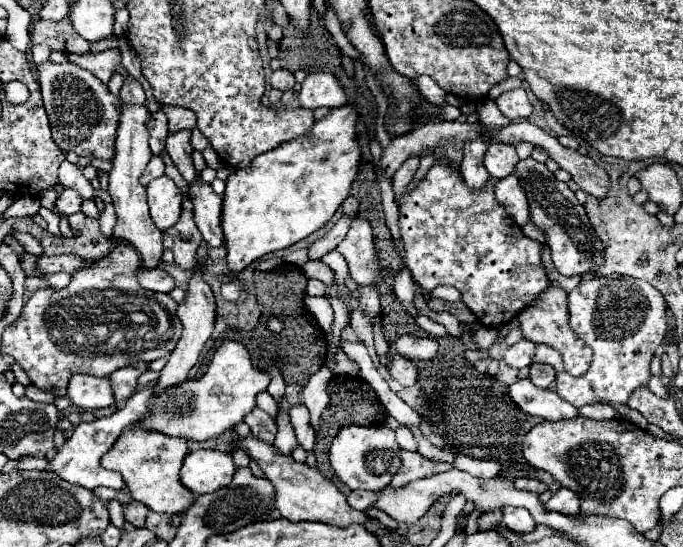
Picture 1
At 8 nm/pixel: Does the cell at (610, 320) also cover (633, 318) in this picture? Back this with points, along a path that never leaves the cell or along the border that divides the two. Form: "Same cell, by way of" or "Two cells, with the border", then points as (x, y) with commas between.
Same cell, by way of (623, 321)

